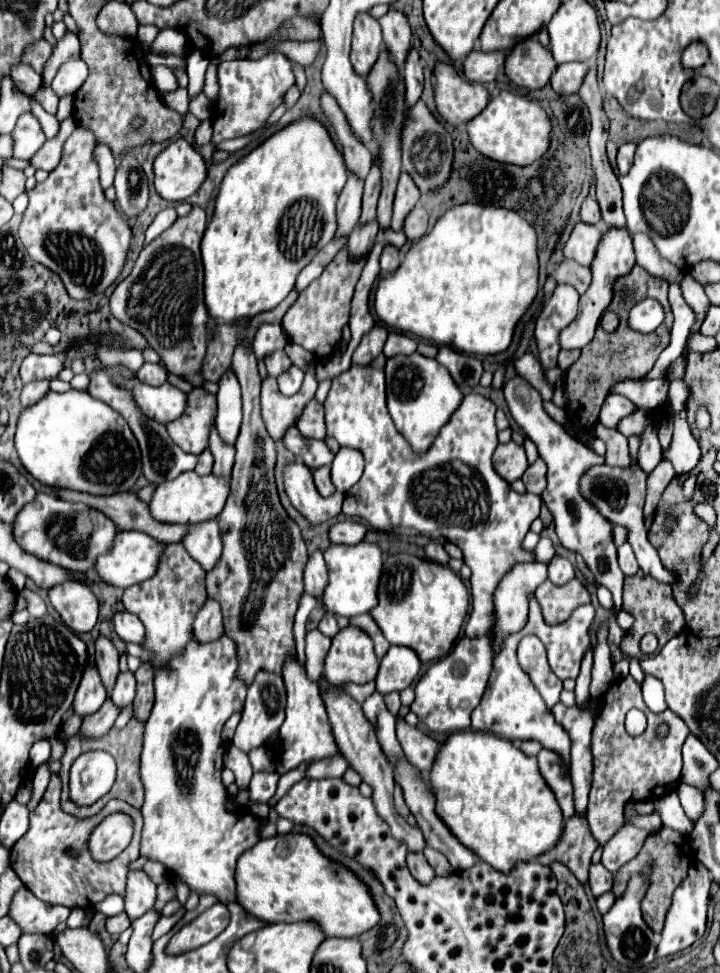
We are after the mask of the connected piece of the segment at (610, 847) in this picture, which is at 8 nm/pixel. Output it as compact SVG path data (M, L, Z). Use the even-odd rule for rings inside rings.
M624 824L612 836L612 840L602 846L602 850L604 850L602 852L602 866L608 868L612 874L616 874L620 870L620 866L624 866L628 860L632 860L640 852L646 838L648 838L646 830Z

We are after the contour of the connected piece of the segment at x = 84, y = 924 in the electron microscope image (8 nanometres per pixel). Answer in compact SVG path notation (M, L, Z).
M74 908L72 914L70 914L70 920L68 920L68 928L88 928L90 922L86 920L86 914L82 908Z

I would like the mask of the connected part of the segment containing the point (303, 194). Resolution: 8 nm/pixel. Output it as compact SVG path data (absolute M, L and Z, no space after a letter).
M304 118L304 120L298 120L294 124L290 124L288 128L276 132L274 136L270 136L264 144L260 144L256 150L252 150L246 158L242 158L238 164L234 164L220 188L218 188L218 194L216 194L216 204L214 204L214 214L212 214L212 220L208 222L208 228L204 232L204 238L202 238L202 264L204 264L204 302L206 302L206 308L208 308L208 314L210 318L218 320L218 322L226 322L226 324L232 324L236 320L244 320L244 318L252 318L256 316L258 312L264 312L264 310L270 310L274 308L276 304L280 304L292 290L294 290L294 284L296 284L296 278L300 274L300 270L310 264L310 260L314 258L312 254L316 254L320 248L324 248L330 238L334 236L336 232L336 200L342 192L346 184L346 166L342 162L342 156L338 154L338 150L334 148L326 128L316 120L316 118Z

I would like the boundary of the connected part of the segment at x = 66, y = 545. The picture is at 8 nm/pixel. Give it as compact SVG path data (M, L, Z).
M38 494L34 502L30 502L18 514L18 524L14 524L12 530L14 538L22 548L26 548L26 552L74 572L94 570L98 556L112 550L118 532L114 522L102 512L88 508L86 504L70 504L58 500L50 494Z

